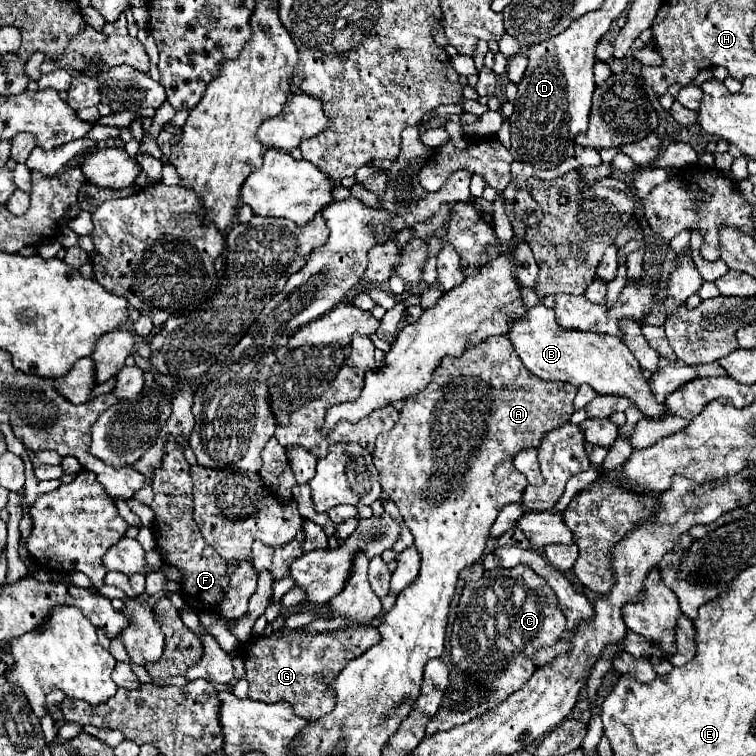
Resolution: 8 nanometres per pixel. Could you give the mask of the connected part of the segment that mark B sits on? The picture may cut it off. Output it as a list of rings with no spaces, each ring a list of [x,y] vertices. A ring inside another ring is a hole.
[[[543,305],[531,307],[525,317],[517,319],[509,329],[509,339],[523,361],[523,365],[537,377],[547,381],[563,381],[575,387],[587,383],[597,395],[619,395],[629,401],[647,417],[661,419],[667,411],[665,403],[657,403],[649,381],[643,377],[637,359],[627,351],[625,343],[617,337],[597,335],[597,333],[581,333],[581,331],[561,331],[557,327],[553,311]]]

